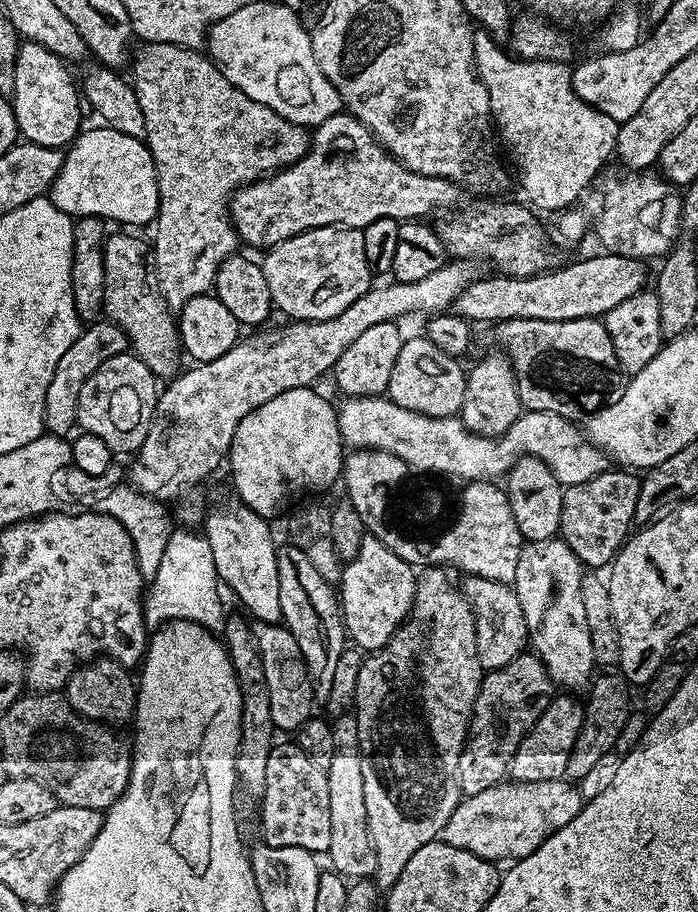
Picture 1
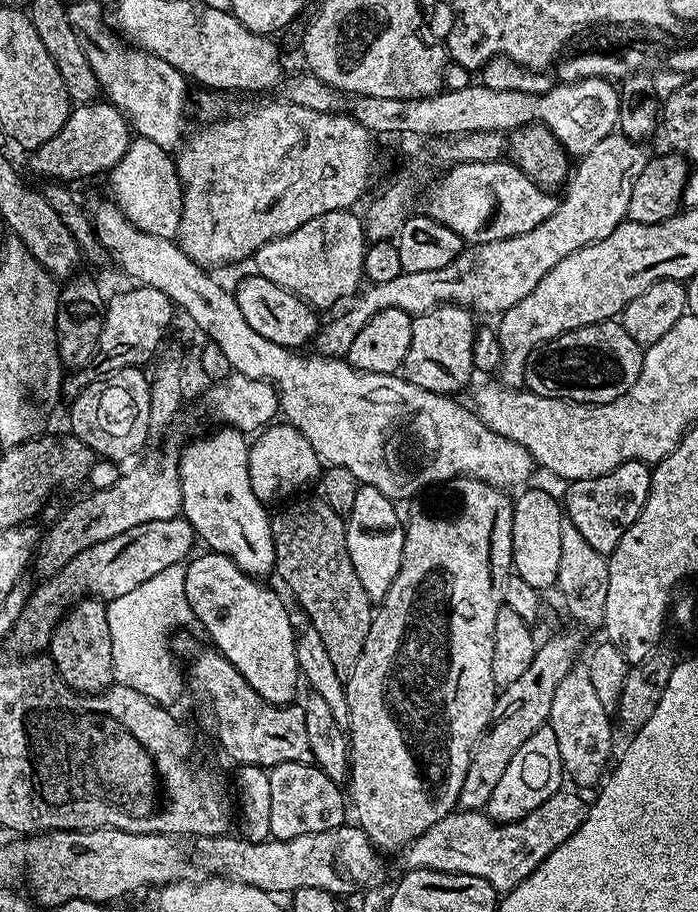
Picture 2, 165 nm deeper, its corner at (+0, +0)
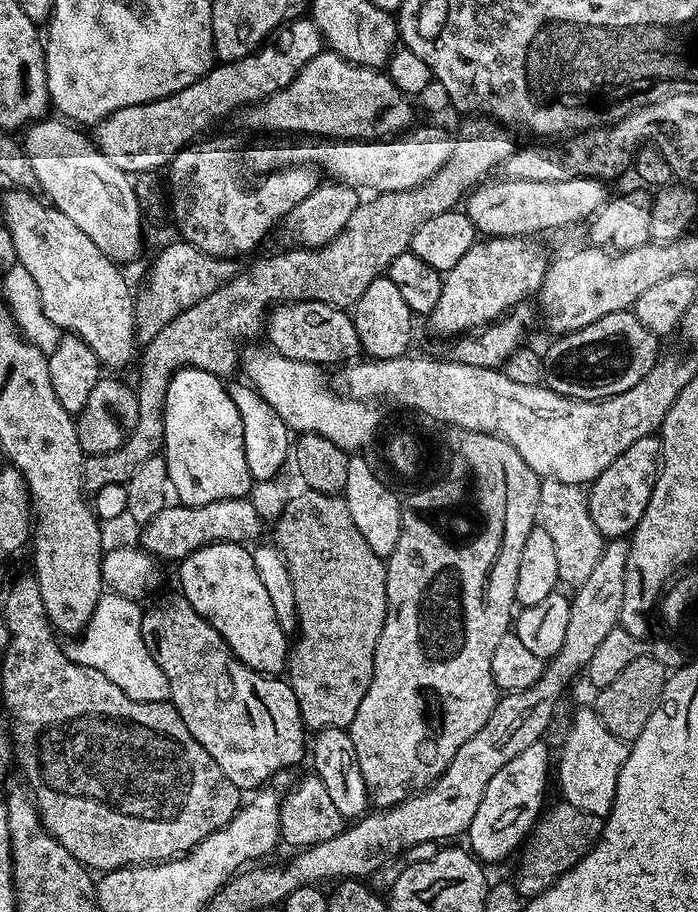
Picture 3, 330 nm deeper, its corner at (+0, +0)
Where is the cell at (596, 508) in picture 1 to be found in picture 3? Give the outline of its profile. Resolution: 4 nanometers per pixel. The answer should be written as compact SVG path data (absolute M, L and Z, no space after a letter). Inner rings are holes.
M659 435L638 438L630 450L626 450L598 478L592 481L587 489L590 518L594 518L594 526L608 540L631 537L632 531L642 522L642 514L646 514L646 502L650 502L650 494L656 485L656 474L662 455Z

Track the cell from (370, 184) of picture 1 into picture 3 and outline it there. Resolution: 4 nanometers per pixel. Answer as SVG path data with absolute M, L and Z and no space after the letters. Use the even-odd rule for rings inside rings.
M492 178L472 189L466 197L466 211L477 233L485 237L535 237L536 232L564 228L578 220L587 221L610 199L609 185L602 180L570 178L570 182L520 182Z

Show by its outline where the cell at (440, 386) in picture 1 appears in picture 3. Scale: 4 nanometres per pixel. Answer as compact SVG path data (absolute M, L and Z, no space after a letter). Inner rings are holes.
M494 236L477 239L450 271L443 273L438 306L426 320L436 336L455 338L483 328L512 311L518 304L535 297L546 278L550 256L540 249L539 239L522 236Z

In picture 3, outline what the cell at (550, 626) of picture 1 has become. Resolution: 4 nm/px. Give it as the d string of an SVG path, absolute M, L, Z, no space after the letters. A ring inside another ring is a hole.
M595 707L580 708L572 716L568 724L568 733L564 736L564 749L560 752L560 792L563 803L570 806L578 806L578 810L586 810L586 814L604 818L611 812L616 797L618 786L618 774L626 762L630 748L623 740L619 740L606 726L602 726L602 720Z

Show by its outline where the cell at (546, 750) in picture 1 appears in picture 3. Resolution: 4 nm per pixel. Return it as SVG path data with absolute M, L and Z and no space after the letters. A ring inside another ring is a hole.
M541 742L526 746L526 750L518 754L518 758L510 758L510 762L506 762L506 766L502 766L502 770L498 770L498 774L490 778L490 786L486 786L486 794L482 794L482 803L479 804L474 822L470 822L466 833L467 847L485 865L491 866L506 859L512 851L515 853L540 819L545 807L544 790L548 786L546 744Z

